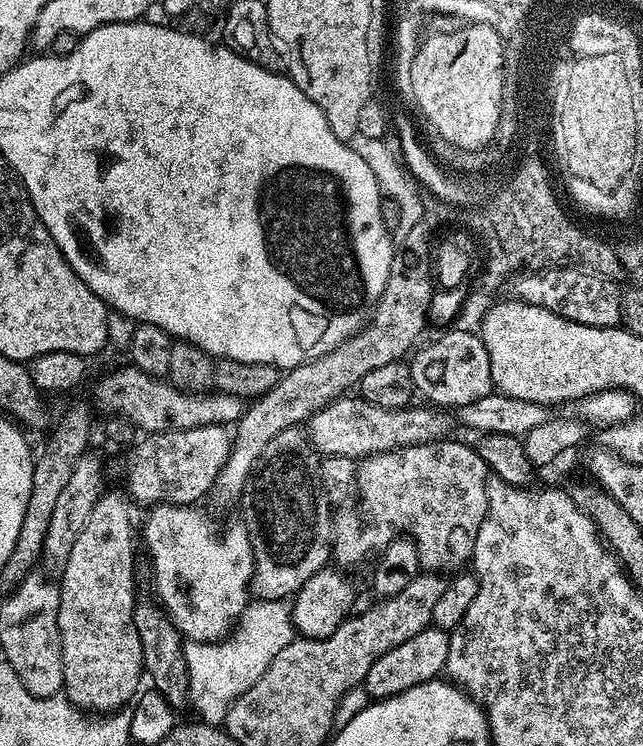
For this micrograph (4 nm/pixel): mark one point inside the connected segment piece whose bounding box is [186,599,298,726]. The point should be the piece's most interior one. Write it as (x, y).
(220, 672)

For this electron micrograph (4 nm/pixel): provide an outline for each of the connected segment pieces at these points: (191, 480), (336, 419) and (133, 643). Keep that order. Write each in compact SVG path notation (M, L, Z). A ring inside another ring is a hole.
M223 424L191 428L185 432L154 432L143 439L135 445L136 453L128 464L126 492L137 505L199 505L200 499L215 489L218 474L222 466L226 466L226 458L230 458L232 450L232 436Z
M345 394L313 414L306 421L308 439L324 456L363 458L379 452L393 452L411 444L429 444L453 435L452 420L447 411L432 406L416 408L383 408L359 394Z
M105 490L98 498L86 527L82 529L82 534L78 534L78 542L74 542L74 550L70 550L70 558L66 558L66 566L58 576L58 630L62 638L63 695L77 708L91 710L96 714L112 714L123 709L127 705L124 703L141 691L140 676L142 680L145 675L142 642L134 622L138 597L132 593L132 563L136 560L136 548L132 545L133 505L129 497L123 491L120 492Z

